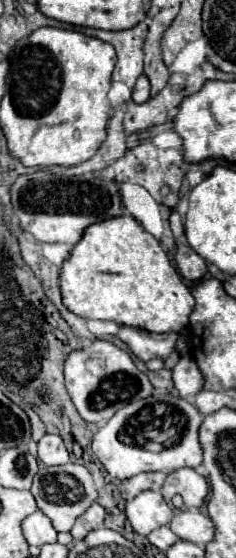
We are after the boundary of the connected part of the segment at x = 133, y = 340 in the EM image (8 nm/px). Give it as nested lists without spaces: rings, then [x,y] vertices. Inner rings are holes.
[[[121,327],[117,337],[127,343],[127,347],[141,359],[141,361],[149,361],[155,357],[169,357],[175,351],[177,333],[149,333],[143,329],[133,329],[133,327]]]

